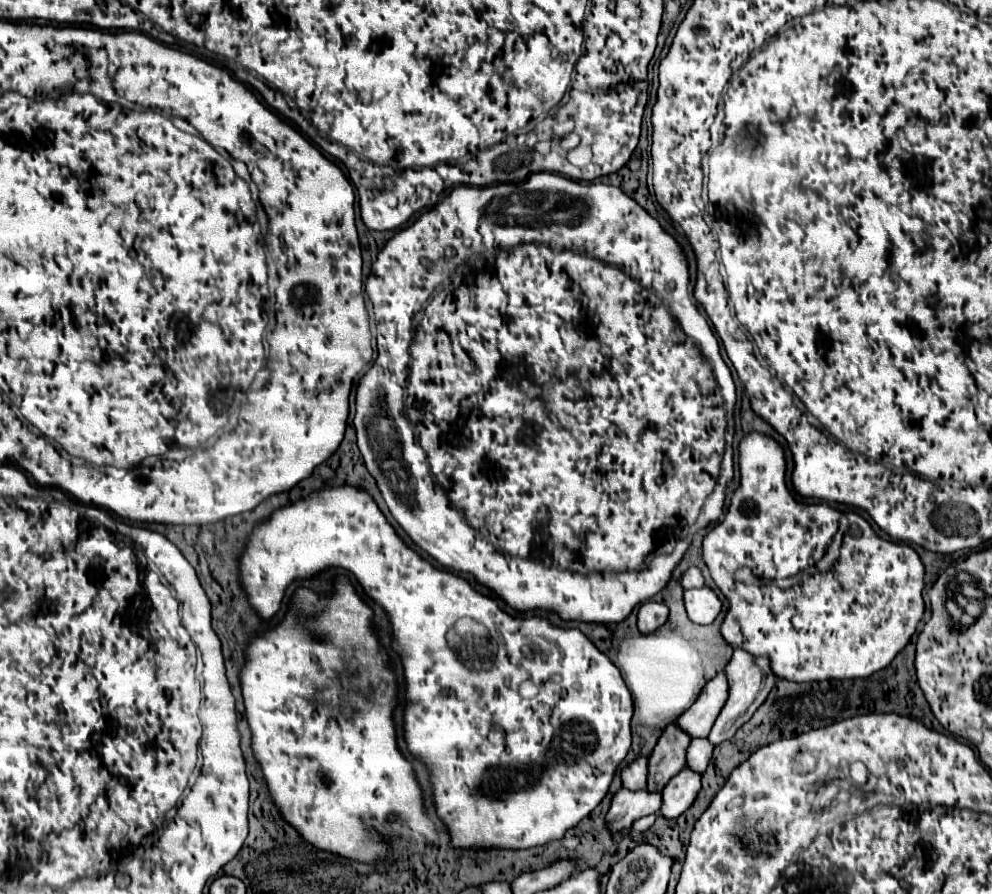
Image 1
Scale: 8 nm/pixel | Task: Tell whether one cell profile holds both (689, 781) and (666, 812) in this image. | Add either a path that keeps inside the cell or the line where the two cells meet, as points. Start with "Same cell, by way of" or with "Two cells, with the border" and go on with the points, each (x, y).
Same cell, by way of (682, 802)

